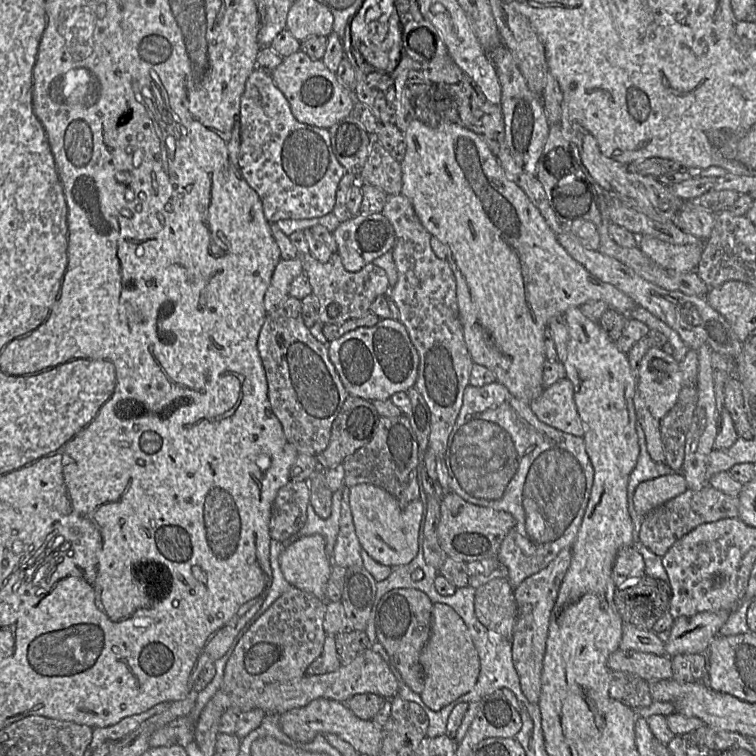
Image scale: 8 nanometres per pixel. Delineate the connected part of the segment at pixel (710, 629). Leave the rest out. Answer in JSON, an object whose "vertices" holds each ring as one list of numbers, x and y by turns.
{"vertices":[[701,612,674,620,665,643,666,656,706,654,711,640,719,634,732,612]]}

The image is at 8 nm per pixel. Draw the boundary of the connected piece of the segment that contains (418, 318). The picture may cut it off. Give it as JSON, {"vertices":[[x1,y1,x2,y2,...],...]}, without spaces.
{"vertices":[[400,193,387,195,382,213,391,224,395,235,392,254,397,270,397,282,387,296,396,304,399,321,405,326,419,357,418,376,414,387,422,395,431,413,427,449,432,450,444,463,448,439,461,410,464,391,470,385,469,378,474,363,464,341,456,297,456,281,446,259,438,258,433,252,430,244,432,235,421,224,407,197]]}

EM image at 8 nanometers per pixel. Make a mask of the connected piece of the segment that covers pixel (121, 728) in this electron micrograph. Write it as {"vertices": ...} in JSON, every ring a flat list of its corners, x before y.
{"vertices":[[171,702,159,703,145,712,128,716,112,726,93,728,92,741,89,749,94,750,106,741,118,741,122,739,138,728,139,725,148,718,163,712,170,703]]}

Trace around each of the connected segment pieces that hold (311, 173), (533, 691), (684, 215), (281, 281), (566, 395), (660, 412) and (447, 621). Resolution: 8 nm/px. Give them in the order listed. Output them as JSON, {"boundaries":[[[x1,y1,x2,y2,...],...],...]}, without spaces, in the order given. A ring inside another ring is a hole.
{"boundaries":[[[261,70,251,72,241,98,238,164,244,179,260,197,264,216,270,223,282,219,311,219,332,213,339,182,347,173,332,150,328,129,299,122,271,74]],[[571,547,558,555,539,572,514,587,517,616,511,632,512,659,519,676,521,690,530,703,538,703,541,695,541,676,552,611,571,563]],[[686,201,672,223,683,232,705,241,713,230,715,215,696,207,691,201]],[[300,258,279,261,264,296,264,306,268,313,276,310,279,304,289,296,292,281,303,273]],[[568,378,545,388,539,398,529,403,537,418,562,432,583,436,585,428,574,400,573,384]],[[650,347,637,376,637,393,654,418,662,419,676,404,684,386,679,362,661,348]],[[434,603,431,634,419,661,424,672,424,689,420,697,434,711,441,710,474,688,480,672,479,656,465,622,452,607]]]}

